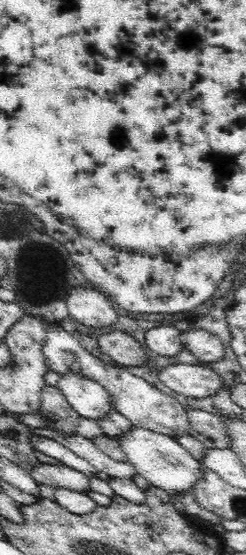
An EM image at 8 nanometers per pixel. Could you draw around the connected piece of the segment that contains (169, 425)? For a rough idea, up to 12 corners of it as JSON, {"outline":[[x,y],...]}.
{"outline":[[45,325],[47,371],[105,388],[131,427],[176,438],[186,409],[141,377]]}

